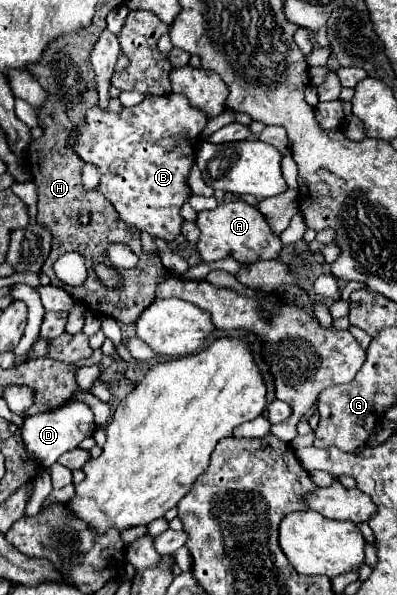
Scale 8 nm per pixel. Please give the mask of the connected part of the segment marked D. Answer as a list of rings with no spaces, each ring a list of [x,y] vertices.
[[[70,401],[68,405],[64,405],[64,409],[54,409],[54,411],[28,417],[22,429],[22,437],[24,437],[26,449],[32,455],[36,455],[36,461],[42,463],[42,467],[50,467],[52,463],[56,463],[56,459],[62,453],[76,449],[80,441],[90,437],[94,431],[96,431],[96,423],[94,423],[92,409],[82,401]]]

